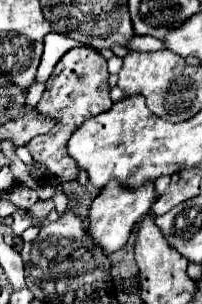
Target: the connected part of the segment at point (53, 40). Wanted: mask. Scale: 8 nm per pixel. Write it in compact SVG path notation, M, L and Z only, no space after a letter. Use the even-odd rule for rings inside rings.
M50 32L46 38L44 38L44 56L42 56L42 62L40 62L40 68L38 68L38 74L36 74L36 82L46 82L54 70L54 66L58 64L58 60L72 48L76 46L84 46L68 36L62 36L62 34L56 34L56 32Z

